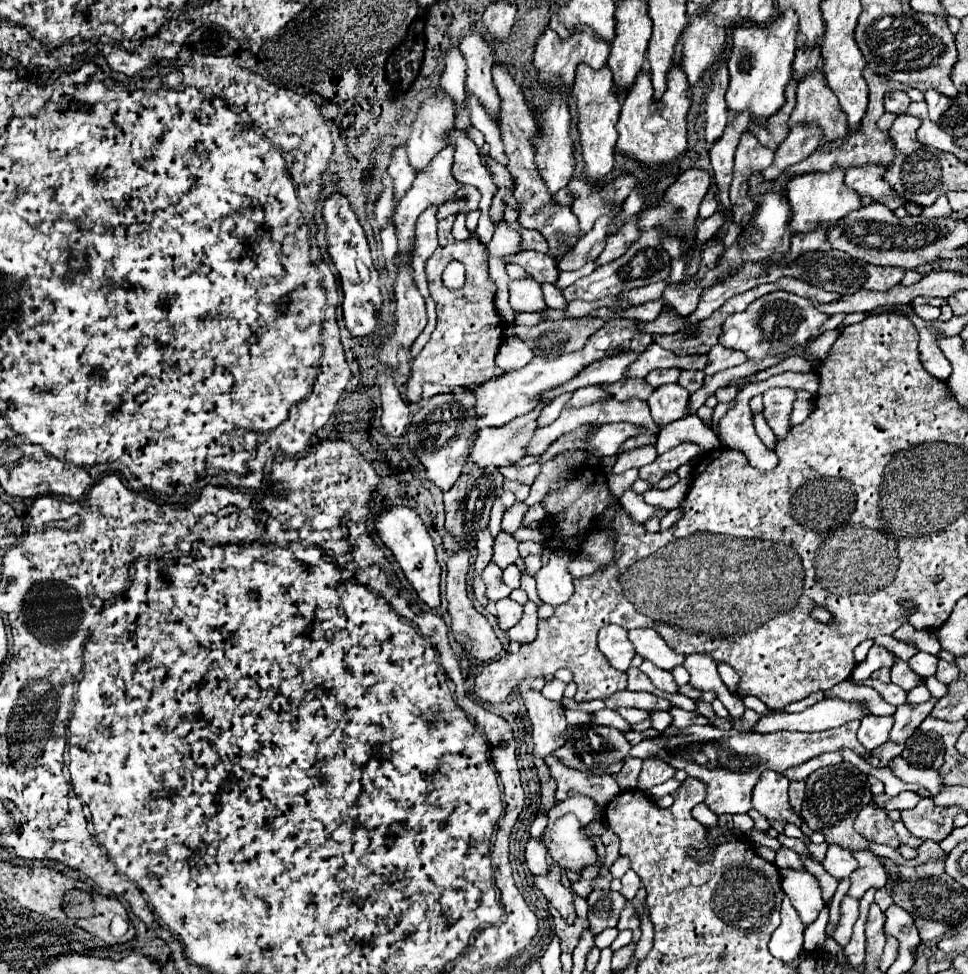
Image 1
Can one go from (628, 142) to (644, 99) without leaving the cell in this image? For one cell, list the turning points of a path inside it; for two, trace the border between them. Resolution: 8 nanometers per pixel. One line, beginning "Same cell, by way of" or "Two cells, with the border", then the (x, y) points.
Same cell, by way of (632, 139), (633, 106)

